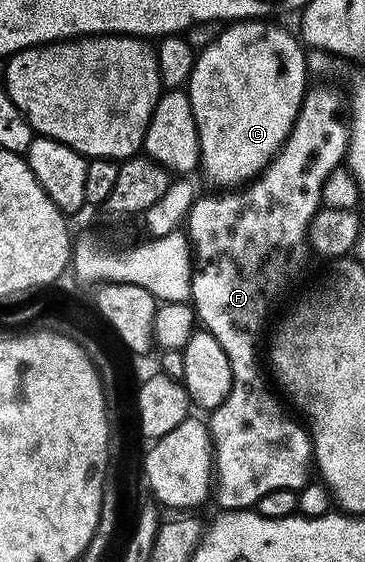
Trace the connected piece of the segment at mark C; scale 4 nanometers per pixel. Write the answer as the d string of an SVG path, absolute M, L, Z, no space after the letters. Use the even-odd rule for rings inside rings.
M236 20L225 25L223 32L210 44L210 48L196 55L194 72L190 76L186 93L200 141L199 169L216 188L240 188L259 178L272 163L272 157L282 149L296 123L304 96L310 89L309 63L305 47L295 37L291 38L272 20Z

